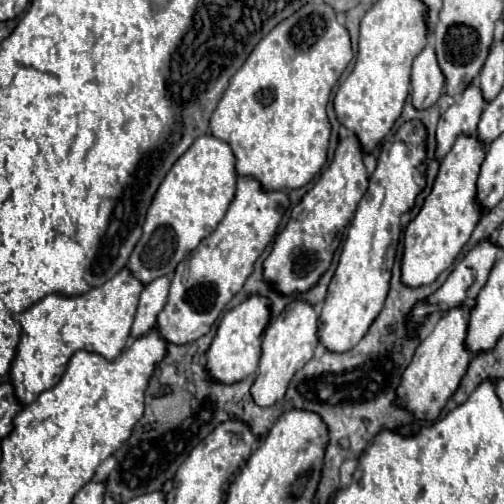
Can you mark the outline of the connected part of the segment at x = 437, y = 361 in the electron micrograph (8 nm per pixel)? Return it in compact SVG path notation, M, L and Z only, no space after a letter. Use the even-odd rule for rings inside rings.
M460 305L448 309L440 321L434 325L430 335L422 339L422 343L416 349L416 355L408 369L402 375L402 385L398 387L398 403L406 405L418 419L434 421L442 407L446 405L448 397L456 391L460 385L468 365L470 365L470 351L466 347L466 333L470 323L470 305Z

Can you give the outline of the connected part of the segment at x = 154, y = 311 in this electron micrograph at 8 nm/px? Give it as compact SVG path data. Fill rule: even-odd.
M166 275L154 279L152 283L148 283L144 287L144 291L140 295L136 319L134 319L134 325L132 325L132 337L140 337L150 327L156 325L156 317L164 309L164 303L166 303L166 297L168 297L168 287L170 287L170 279Z

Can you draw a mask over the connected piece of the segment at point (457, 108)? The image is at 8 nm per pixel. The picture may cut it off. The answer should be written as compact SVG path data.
M470 83L464 89L464 93L456 97L456 101L448 107L448 111L438 121L438 129L436 129L438 159L442 159L452 149L458 135L476 133L476 125L480 121L484 107L486 107L486 99L480 87L476 83Z

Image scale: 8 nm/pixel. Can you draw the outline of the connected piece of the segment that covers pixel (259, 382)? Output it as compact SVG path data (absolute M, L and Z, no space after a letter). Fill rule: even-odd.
M296 299L290 305L286 305L286 309L280 315L276 315L264 331L262 357L260 357L260 367L258 367L260 373L250 389L254 401L262 407L268 407L276 403L278 399L282 399L292 375L306 361L314 357L316 347L318 347L318 313L308 301Z

